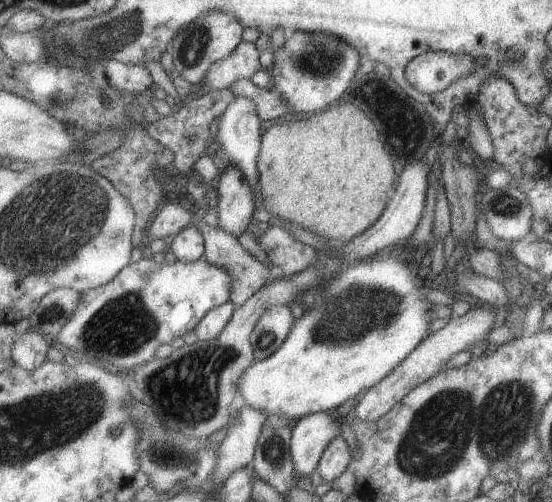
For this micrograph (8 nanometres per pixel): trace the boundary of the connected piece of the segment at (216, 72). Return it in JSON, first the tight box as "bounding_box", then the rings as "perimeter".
{"bounding_box":[204,41,262,90],"perimeter":[[[243,41],[234,51],[234,55],[212,67],[204,83],[207,83],[212,90],[219,90],[232,87],[240,79],[253,78],[256,73],[262,71],[261,52],[257,42]]]}

